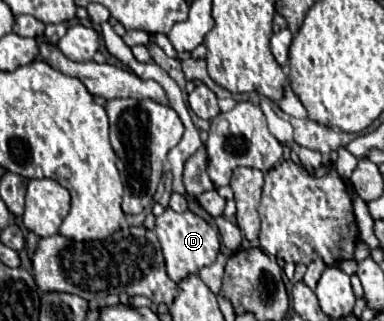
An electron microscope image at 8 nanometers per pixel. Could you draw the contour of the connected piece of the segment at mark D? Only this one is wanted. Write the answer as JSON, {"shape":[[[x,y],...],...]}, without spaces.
{"shape":[[[166,209],[160,217],[156,217],[154,233],[158,235],[158,241],[162,245],[168,277],[176,283],[180,283],[184,277],[188,277],[192,273],[198,273],[202,267],[212,265],[220,251],[218,231],[214,231],[202,217],[194,215],[192,211],[176,213],[172,209]]]}

